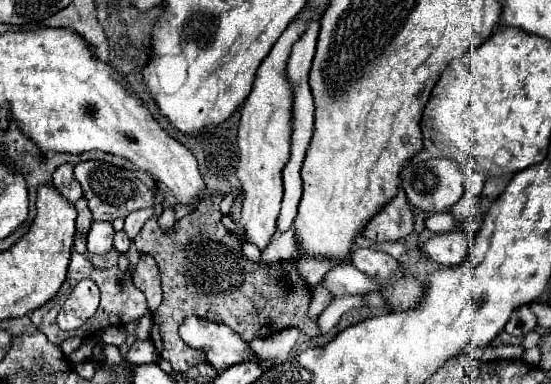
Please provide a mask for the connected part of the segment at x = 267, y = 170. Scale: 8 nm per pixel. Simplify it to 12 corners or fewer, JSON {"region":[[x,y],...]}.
{"region":[[294,19],[256,71],[238,127],[242,229],[266,249],[290,155]]}

